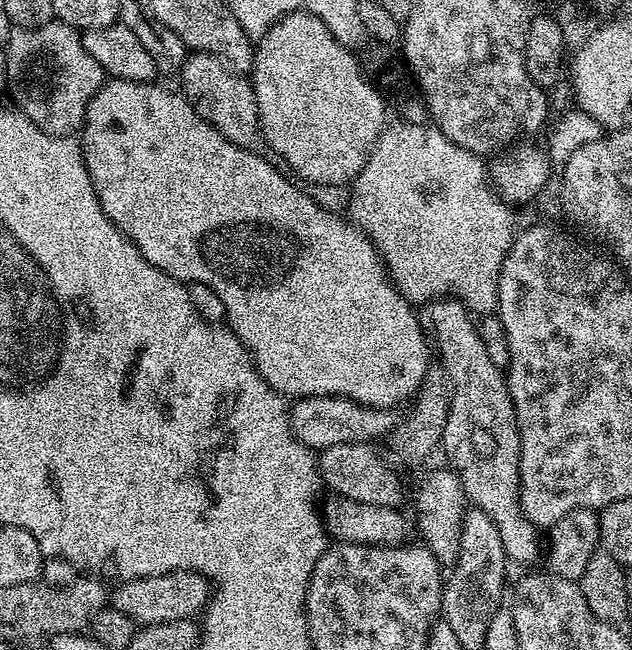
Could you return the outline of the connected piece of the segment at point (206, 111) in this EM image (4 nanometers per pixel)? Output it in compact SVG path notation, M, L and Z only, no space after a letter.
M198 52L185 59L178 79L184 83L183 95L192 101L196 113L206 122L210 122L210 126L214 126L227 140L240 148L252 148L257 143L260 119L256 95L251 83L243 75L233 72L219 56Z

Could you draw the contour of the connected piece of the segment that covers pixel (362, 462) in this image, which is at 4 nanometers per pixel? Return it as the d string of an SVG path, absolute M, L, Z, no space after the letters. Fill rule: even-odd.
M371 443L342 444L330 446L318 456L320 478L325 485L332 487L333 493L345 500L362 502L370 506L400 508L404 500L404 484L400 476L375 452Z

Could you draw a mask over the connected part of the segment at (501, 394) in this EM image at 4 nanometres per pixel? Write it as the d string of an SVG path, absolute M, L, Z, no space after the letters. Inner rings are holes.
M441 298L431 301L426 308L427 327L430 332L432 327L432 332L436 335L436 344L440 347L439 359L450 377L452 401L442 441L442 452L448 455L447 463L460 477L465 497L475 507L481 508L498 530L505 557L511 563L513 560L516 564L532 564L539 556L541 559L542 536L536 525L524 517L520 505L520 431L516 425L514 406L508 393L508 382L502 369L494 366L490 354L486 354L486 346L480 337L477 321L472 321L472 316L464 304L467 303L460 298Z

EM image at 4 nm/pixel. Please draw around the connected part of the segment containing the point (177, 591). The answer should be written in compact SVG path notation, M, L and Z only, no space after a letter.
M171 572L161 576L141 576L138 580L125 580L114 592L114 607L122 614L126 614L137 626L161 624L162 622L174 622L175 620L187 620L195 617L207 605L210 599L210 582L205 576L199 576L197 572Z

